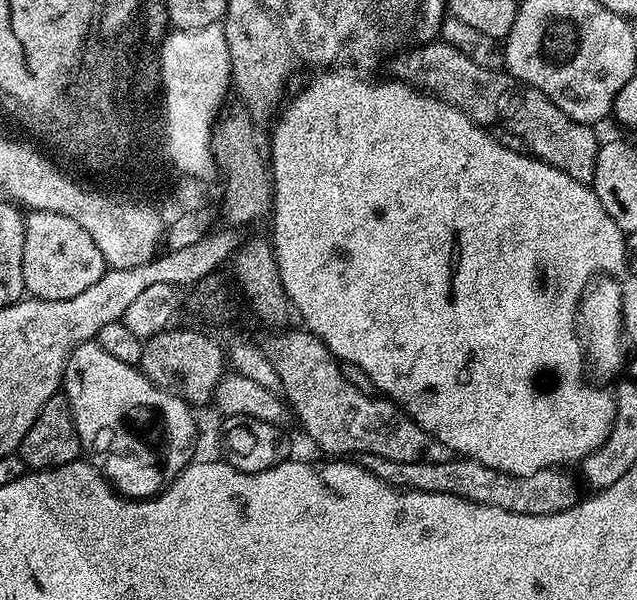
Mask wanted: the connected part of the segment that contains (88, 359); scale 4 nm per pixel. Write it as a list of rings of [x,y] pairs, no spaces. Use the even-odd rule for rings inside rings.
[[[96,340],[79,344],[71,352],[65,365],[63,393],[73,413],[87,461],[100,470],[113,489],[124,497],[144,500],[160,494],[194,457],[193,441],[197,438],[197,426],[193,423],[194,411],[189,403],[154,384],[138,367],[123,364],[123,360],[115,360],[115,356],[107,356]]]

